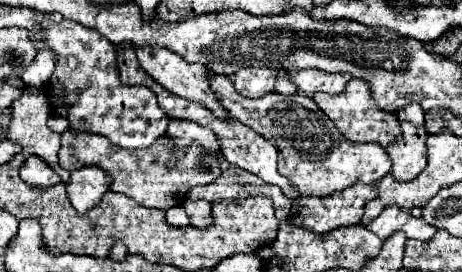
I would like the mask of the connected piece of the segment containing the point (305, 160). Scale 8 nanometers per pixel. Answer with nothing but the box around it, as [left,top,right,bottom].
[211,73,391,197]

